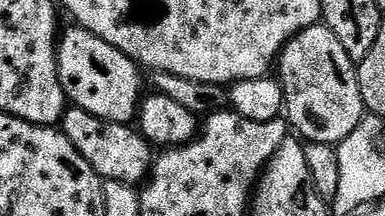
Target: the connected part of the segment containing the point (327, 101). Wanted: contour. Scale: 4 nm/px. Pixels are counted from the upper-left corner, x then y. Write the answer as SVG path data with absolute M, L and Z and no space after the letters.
M322 23L311 25L292 41L287 42L277 62L277 80L283 87L285 120L304 142L312 145L338 146L339 142L344 141L363 121L365 110L356 62L351 61L345 47L341 47L341 39L337 39L337 35L333 35L333 31Z

